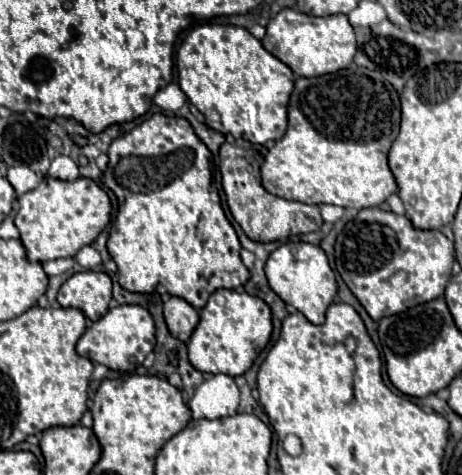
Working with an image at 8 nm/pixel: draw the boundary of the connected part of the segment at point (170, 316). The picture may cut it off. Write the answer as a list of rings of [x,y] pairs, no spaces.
[[[176,296],[164,302],[164,318],[170,328],[170,334],[178,336],[178,340],[182,342],[190,338],[192,330],[198,324],[198,312],[186,300],[176,298]]]

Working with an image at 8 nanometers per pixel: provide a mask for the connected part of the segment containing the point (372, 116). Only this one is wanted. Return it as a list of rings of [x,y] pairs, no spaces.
[[[350,66],[338,74],[296,78],[288,102],[288,130],[264,158],[262,184],[274,196],[304,204],[376,208],[398,190],[388,168],[388,150],[398,128],[400,100],[380,72]]]

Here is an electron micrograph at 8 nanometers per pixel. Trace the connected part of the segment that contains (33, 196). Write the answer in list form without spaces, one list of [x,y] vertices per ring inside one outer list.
[[[44,178],[38,188],[18,198],[18,210],[14,224],[20,230],[20,240],[26,248],[30,262],[48,262],[58,258],[72,258],[82,246],[92,244],[96,236],[110,222],[110,198],[90,178],[78,178],[74,182],[62,182],[56,178]]]

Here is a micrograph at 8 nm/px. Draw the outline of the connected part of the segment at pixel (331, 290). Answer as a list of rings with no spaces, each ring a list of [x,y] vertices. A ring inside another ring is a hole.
[[[288,242],[278,246],[266,260],[266,278],[270,288],[274,288],[274,292],[278,292],[286,304],[292,304],[312,324],[324,322],[326,308],[332,304],[338,290],[324,250],[308,242]]]

